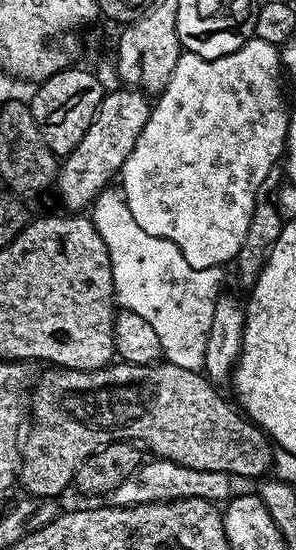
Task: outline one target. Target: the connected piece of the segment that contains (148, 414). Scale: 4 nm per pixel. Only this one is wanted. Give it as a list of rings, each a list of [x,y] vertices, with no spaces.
[[[112,361],[106,367],[101,369],[93,369],[92,371],[68,371],[66,369],[51,369],[47,376],[43,379],[43,392],[39,395],[39,400],[34,400],[33,415],[35,411],[35,419],[39,424],[36,425],[35,431],[26,432],[25,442],[21,447],[21,462],[19,465],[18,482],[23,483],[23,487],[28,496],[34,497],[36,500],[51,499],[54,495],[62,493],[66,487],[70,488],[75,482],[75,474],[77,469],[85,462],[87,458],[95,451],[100,451],[103,447],[108,447],[111,443],[126,443],[128,441],[138,441],[152,456],[160,459],[171,459],[177,465],[188,467],[194,471],[224,471],[229,477],[238,477],[240,480],[246,479],[258,480],[260,477],[266,476],[272,470],[275,461],[276,448],[270,439],[267,438],[260,427],[256,423],[252,423],[250,419],[244,417],[234,406],[230,407],[221,396],[218,395],[216,384],[207,378],[206,374],[190,371],[189,369],[181,369],[177,365],[166,361],[157,363],[146,363],[145,365],[133,365],[132,363],[124,363],[122,361]]]

